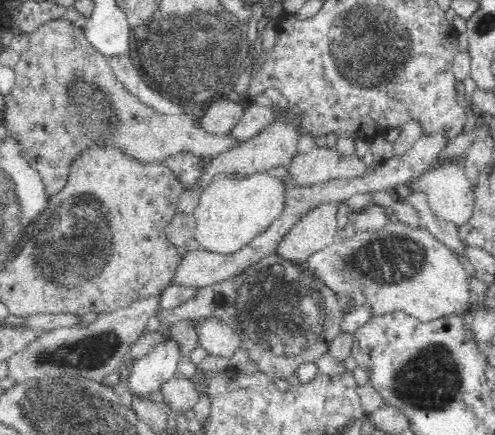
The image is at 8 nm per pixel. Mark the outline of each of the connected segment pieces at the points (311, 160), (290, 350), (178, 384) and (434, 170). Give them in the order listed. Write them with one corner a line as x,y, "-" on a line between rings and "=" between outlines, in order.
317,146
307,153
297,153
288,168
294,176
293,180
287,179
291,186
296,184
308,186
328,182
334,178
354,178
356,181
369,171
362,161
362,156
356,151
344,154
336,151
335,147
328,146
=
274,253
223,281
199,287
191,299
161,315
161,323
165,328
180,320
201,321
206,317
223,320
238,333
243,348
264,372
270,373
270,376
286,376
286,373
297,370
303,362
316,361
322,353
327,352
330,341
341,330
343,301
340,292
318,279
307,266
=
180,374
162,382
158,386
158,391
164,397
164,401
177,411
192,410
199,401
198,392
194,390
194,385
190,383
190,379
=
453,158
445,160
442,164
437,163
418,177
418,180
400,187
400,190
395,194
395,198
401,192
402,196
409,196
414,191
422,192
428,199
428,205
432,208
432,212
445,221
460,225
472,216
475,196
474,191
472,191
472,182
466,176
464,158

